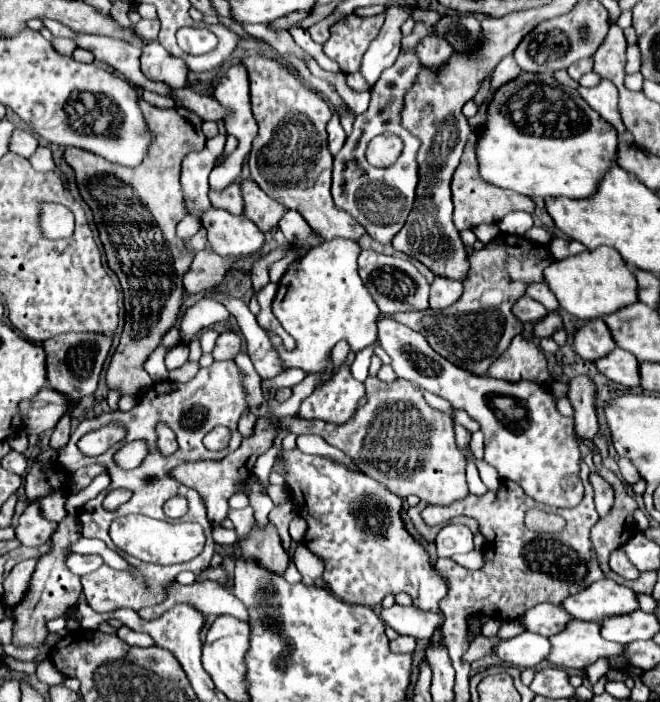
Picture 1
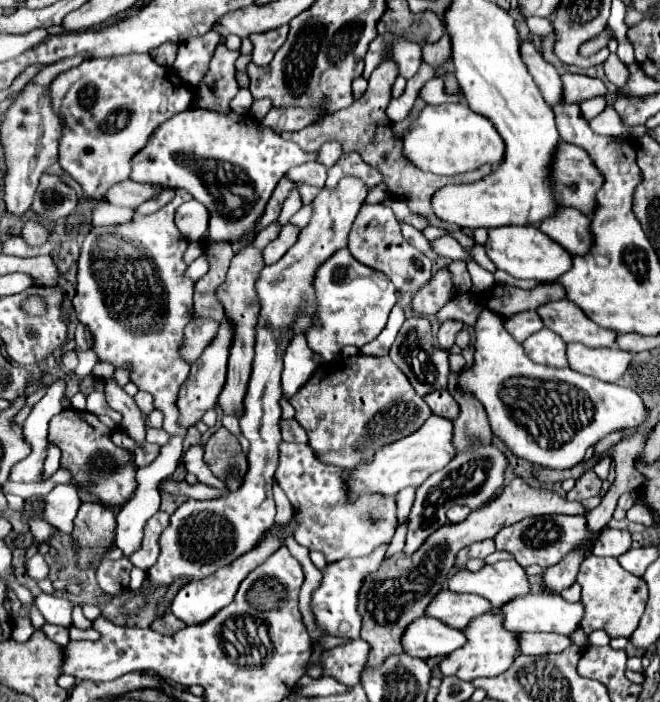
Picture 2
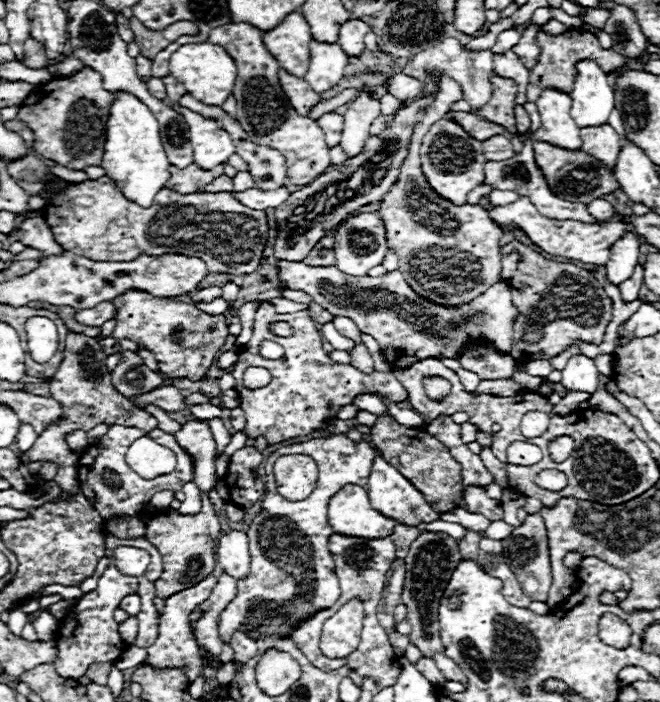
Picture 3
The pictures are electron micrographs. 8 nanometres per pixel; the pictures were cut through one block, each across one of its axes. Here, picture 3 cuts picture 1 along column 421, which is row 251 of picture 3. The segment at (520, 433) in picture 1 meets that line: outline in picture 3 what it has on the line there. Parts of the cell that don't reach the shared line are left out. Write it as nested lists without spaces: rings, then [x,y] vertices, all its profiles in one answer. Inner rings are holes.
[[[364,212],[364,214],[356,214],[356,216],[346,216],[340,222],[338,232],[334,236],[334,254],[336,254],[336,268],[340,268],[342,272],[346,272],[350,276],[364,276],[370,268],[382,264],[386,252],[388,252],[386,232],[384,232],[384,224],[380,220],[380,214]],[[350,230],[354,234],[344,234]],[[346,236],[354,236],[354,240],[346,238]]]

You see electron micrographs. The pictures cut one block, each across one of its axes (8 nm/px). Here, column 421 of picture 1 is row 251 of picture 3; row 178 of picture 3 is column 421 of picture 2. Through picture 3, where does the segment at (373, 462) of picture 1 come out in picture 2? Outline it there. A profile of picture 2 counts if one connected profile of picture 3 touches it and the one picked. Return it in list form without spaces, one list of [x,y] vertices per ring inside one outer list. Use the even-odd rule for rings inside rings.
[[[352,356],[322,364],[292,396],[290,404],[316,456],[326,464],[346,470],[370,460],[378,448],[402,440],[402,436],[410,436],[432,414],[430,406],[414,392],[412,384],[390,356]]]

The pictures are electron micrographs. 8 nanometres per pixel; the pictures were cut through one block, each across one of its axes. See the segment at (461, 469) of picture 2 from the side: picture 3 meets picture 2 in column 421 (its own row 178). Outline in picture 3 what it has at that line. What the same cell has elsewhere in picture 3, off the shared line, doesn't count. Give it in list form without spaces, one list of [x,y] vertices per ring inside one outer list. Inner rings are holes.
[[[528,138],[526,144],[524,144],[524,148],[522,148],[522,152],[518,152],[512,160],[502,160],[500,164],[492,164],[492,162],[484,164],[484,166],[486,166],[486,168],[484,168],[484,172],[486,172],[486,180],[484,180],[484,182],[486,182],[486,184],[492,184],[492,186],[498,188],[498,190],[514,190],[514,192],[518,192],[520,196],[528,196],[528,198],[536,204],[536,208],[540,208],[540,212],[544,212],[546,216],[556,216],[558,220],[580,220],[580,222],[584,222],[584,224],[596,224],[596,222],[604,224],[609,222],[610,220],[596,220],[596,218],[588,212],[588,206],[586,206],[586,204],[576,204],[576,202],[562,200],[562,198],[558,198],[558,196],[548,188],[548,182],[546,182],[542,170],[538,168],[538,164],[536,164],[536,160],[534,160],[533,142],[534,140]]]

